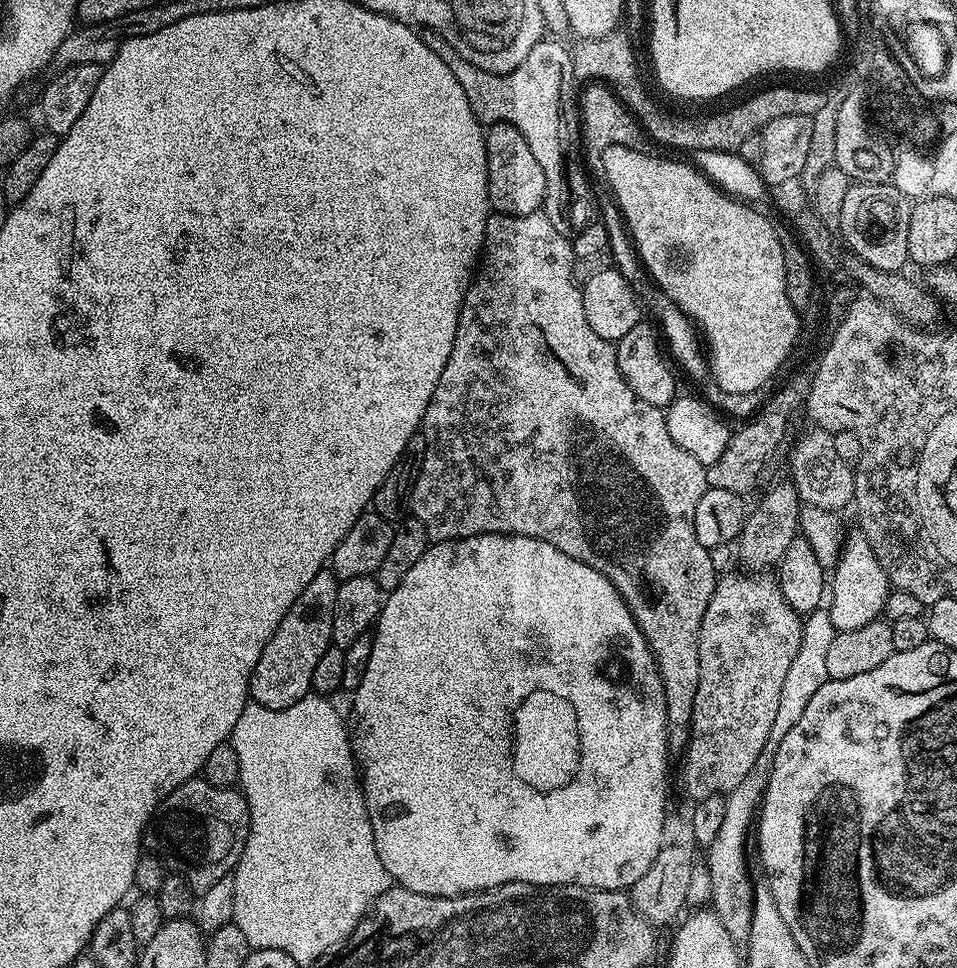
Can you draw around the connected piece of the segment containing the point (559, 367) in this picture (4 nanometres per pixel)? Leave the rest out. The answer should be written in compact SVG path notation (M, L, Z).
M542 210L525 216L489 215L482 252L482 259L473 275L472 284L466 290L466 298L458 314L458 330L454 334L454 346L450 350L446 370L442 370L442 378L438 378L438 386L426 406L422 425L426 450L410 489L411 515L418 522L422 522L422 526L428 531L429 541L432 542L461 540L467 536L480 536L483 532L529 536L550 542L558 550L562 550L562 554L570 554L570 558L578 558L578 562L586 562L586 566L603 574L626 602L638 630L642 630L650 646L652 657L656 659L656 669L660 671L666 702L668 746L672 750L683 750L688 744L688 735L692 729L694 694L698 694L700 681L698 638L702 630L702 618L706 614L706 606L710 606L710 598L718 579L711 551L702 546L702 542L698 542L698 534L694 534L694 510L698 510L698 498L702 498L704 491L709 488L708 469L702 462L698 462L698 458L694 458L694 454L686 454L686 450L682 450L682 446L678 446L678 442L670 438L670 430L666 430L665 409L650 406L642 398L638 398L634 390L630 390L618 370L613 341L598 338L598 334L590 330L590 322L586 322L581 285L572 281L574 257L571 239L558 234L558 230L550 226L550 218L546 218Z

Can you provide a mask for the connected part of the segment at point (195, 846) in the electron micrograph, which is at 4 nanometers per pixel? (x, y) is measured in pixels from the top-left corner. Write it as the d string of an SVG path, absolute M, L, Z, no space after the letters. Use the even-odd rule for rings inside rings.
M203 778L187 780L178 786L161 802L146 829L146 844L153 853L159 854L173 869L179 870L185 882L192 887L193 893L199 894L210 890L214 882L225 879L235 869L242 858L242 850L246 846L250 814L246 806L244 793L236 788L219 788L210 786Z

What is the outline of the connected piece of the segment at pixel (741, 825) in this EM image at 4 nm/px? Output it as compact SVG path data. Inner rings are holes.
M826 608L816 609L807 615L804 620L802 646L795 655L790 669L782 682L781 697L778 698L777 717L770 728L770 736L763 746L762 752L755 759L755 764L750 772L734 786L734 790L726 796L726 814L722 817L722 827L714 842L706 845L706 863L710 874L710 886L712 887L711 907L716 917L726 926L726 934L737 942L747 941L750 930L750 918L752 917L752 894L754 880L748 877L748 831L754 828L754 819L762 798L764 787L768 783L769 771L772 769L774 755L777 754L782 739L790 732L791 727L802 718L806 705L810 698L828 680L826 674L826 655L830 645L836 637L837 630L829 618Z

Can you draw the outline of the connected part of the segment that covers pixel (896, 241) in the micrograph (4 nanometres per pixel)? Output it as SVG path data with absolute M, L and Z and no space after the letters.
M852 182L843 199L841 224L839 235L844 235L848 243L848 252L860 260L865 260L874 270L886 270L887 272L900 272L903 264L909 263L908 247L910 246L910 214L912 213L913 201L909 200L902 190L896 188L895 183L887 184L861 184Z

